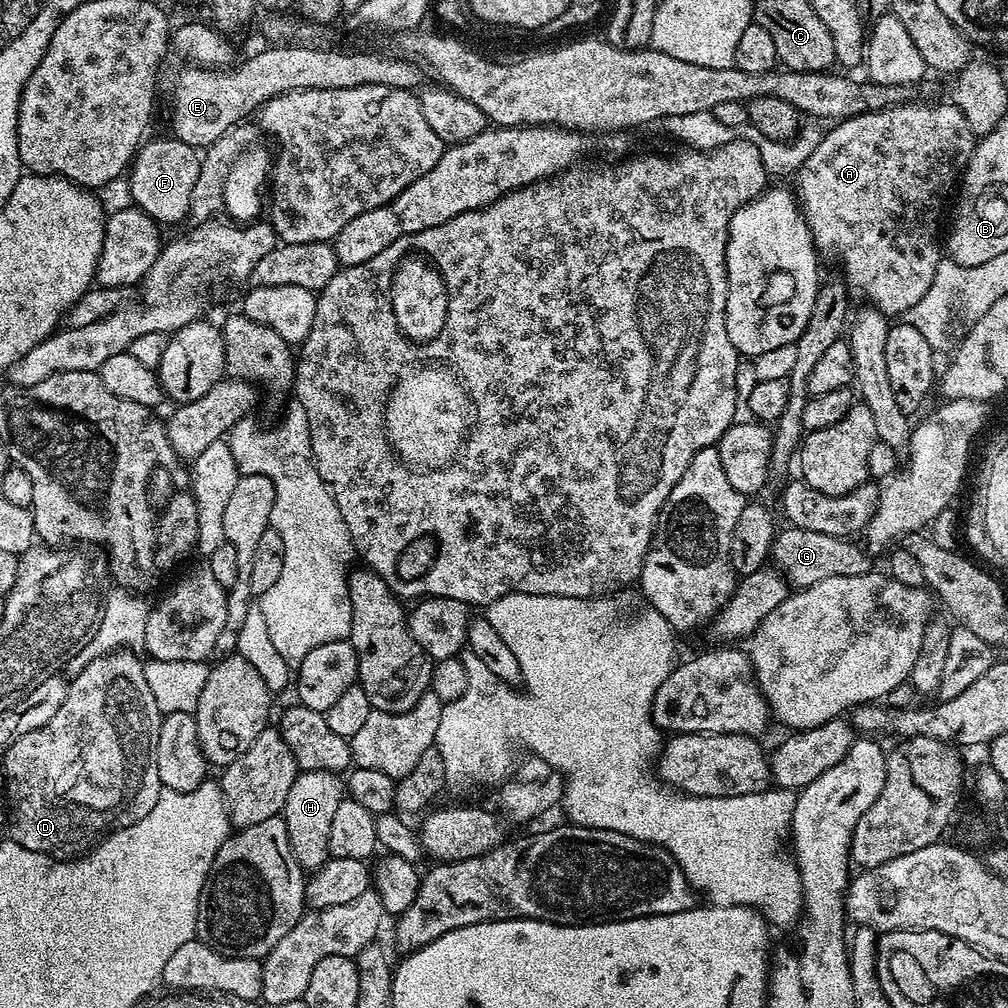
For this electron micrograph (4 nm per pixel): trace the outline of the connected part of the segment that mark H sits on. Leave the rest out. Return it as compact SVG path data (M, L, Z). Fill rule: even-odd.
M310 770L300 772L294 778L294 786L290 786L290 794L286 794L282 815L288 827L292 853L301 868L315 870L329 860L330 825L334 822L334 814L338 806L345 798L345 781L335 772Z

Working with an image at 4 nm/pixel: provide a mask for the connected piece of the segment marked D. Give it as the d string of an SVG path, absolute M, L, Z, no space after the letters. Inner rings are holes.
M132 650L109 651L107 655L98 657L78 674L71 677L68 685L68 693L58 706L58 711L50 722L30 730L30 734L22 734L22 738L12 741L7 745L4 756L4 784L8 787L8 804L12 809L8 812L8 832L7 835L18 846L26 846L26 850L41 852L47 856L57 858L76 858L87 853L90 846L104 839L113 829L125 828L150 814L154 810L154 802L158 802L158 794L161 790L160 779L158 778L158 762L156 761L156 747L160 737L160 722L162 719L158 703L150 692L149 683L146 682L144 664Z

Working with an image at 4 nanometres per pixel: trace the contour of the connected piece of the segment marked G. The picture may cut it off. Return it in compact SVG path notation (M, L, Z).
M791 526L781 527L777 531L776 540L772 544L771 559L775 567L784 573L789 585L797 589L809 588L814 586L814 582L822 582L822 578L831 576L860 576L874 568L869 553L860 544L851 544L844 536L818 534L814 530Z

